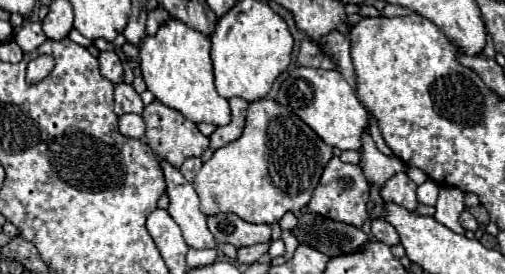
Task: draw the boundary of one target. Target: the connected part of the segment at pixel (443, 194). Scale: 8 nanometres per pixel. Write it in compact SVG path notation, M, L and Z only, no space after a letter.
M441 186L435 205L435 218L447 228L451 228L457 234L465 234L465 228L461 226L459 217L465 209L465 194L459 188L453 186Z

